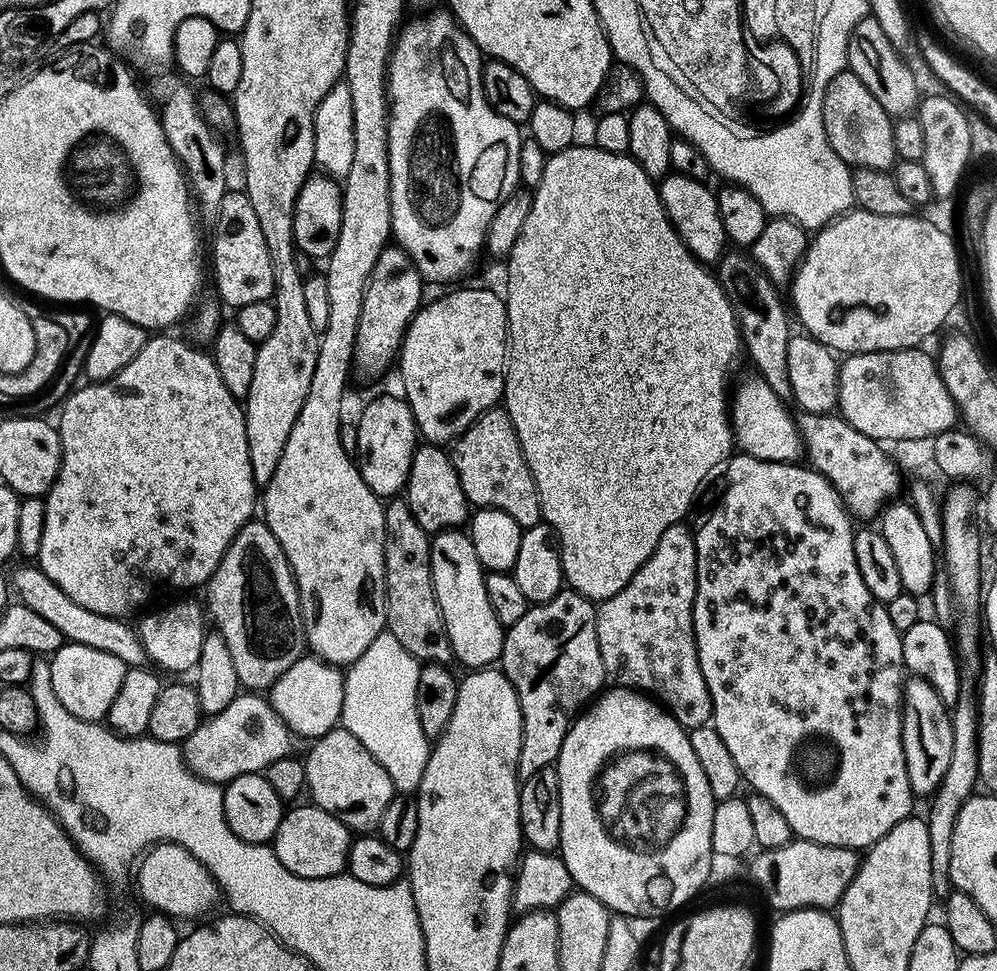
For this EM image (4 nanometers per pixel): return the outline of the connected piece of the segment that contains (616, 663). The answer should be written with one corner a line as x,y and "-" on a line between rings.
683,523
675,524
674,526
670,526
663,532
662,538
659,539
658,546
652,552
650,558
639,568
635,574
632,575
630,582
619,591
618,594
612,595
610,599
603,601
598,607
596,612
596,629
598,630
598,642
599,642
599,652
602,654
602,662
604,666
605,673
607,675
612,676
616,679
615,683
619,685
619,687
626,688
629,690
639,690
641,693
644,694
651,694
667,711
671,712
672,717
682,725
685,730
691,730
694,728
700,728
704,724
709,723
712,719
712,699
710,698
710,690
706,686
706,678
702,678
702,670
700,663
698,662
697,658
697,648
696,648
696,638
693,634
693,600
696,597
696,542
691,529
689,530
685,527

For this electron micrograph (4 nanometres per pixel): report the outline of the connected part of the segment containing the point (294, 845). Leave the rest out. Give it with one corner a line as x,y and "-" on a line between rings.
311,802
304,803
289,807
276,831
274,847
282,866
302,878
341,875
348,862
348,848
352,845
353,833
334,814
317,808

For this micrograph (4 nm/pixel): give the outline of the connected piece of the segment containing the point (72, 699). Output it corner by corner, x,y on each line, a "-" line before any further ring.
66,642
56,652
51,653
50,660
52,661
47,667
50,670
50,682
58,702
62,702
62,706
66,706
66,710
70,710
74,718
93,722
103,721
107,717
114,698
118,698
118,690
122,686
122,678
126,671
122,658
114,658
114,654
106,654
106,650
94,650
94,646

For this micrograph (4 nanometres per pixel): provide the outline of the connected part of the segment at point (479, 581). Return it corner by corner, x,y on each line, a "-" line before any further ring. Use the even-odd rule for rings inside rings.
464,530
437,532
431,537
430,543
432,585
455,663
465,664
468,670
495,665
502,654
506,628
495,617
494,608
490,604
486,572
480,567
471,535

